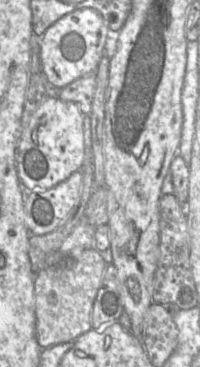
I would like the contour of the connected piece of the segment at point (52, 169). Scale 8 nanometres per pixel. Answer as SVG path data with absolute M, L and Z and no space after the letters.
M49 95L23 127L16 149L17 172L25 191L50 189L85 163L84 114L77 104Z

